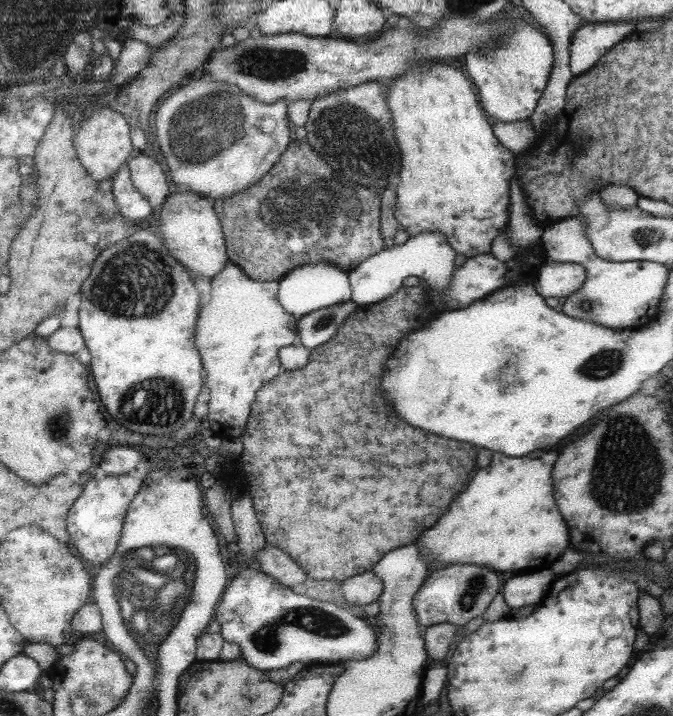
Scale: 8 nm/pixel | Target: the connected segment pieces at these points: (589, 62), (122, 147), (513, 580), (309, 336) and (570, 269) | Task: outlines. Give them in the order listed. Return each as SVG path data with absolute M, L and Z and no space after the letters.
M586 23L575 29L568 46L573 76L589 70L614 44L634 31L635 26L629 23Z
M103 108L92 111L89 119L81 120L79 131L74 136L74 148L77 150L78 160L91 177L97 182L105 181L125 165L125 158L131 150L129 142L129 128L126 118L113 109Z
M530 570L512 574L505 579L501 594L510 609L537 606L552 588L553 580L555 580L555 576L549 570L541 570L541 572L531 572Z
M353 302L347 304L337 304L331 308L318 308L317 311L310 312L309 315L303 315L298 318L297 330L299 344L306 349L311 350L325 340L331 338L335 328L341 324L341 320L355 308Z
M548 259L539 269L534 288L543 296L569 296L586 282L586 271L578 264Z

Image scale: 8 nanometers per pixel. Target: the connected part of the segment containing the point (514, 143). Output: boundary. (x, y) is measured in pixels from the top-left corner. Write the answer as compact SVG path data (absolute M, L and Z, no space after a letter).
M529 119L517 122L496 121L494 122L494 135L515 155L523 153L536 138L536 132Z

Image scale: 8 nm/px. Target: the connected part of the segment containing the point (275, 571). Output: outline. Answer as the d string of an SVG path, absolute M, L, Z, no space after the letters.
M265 543L253 556L259 569L267 576L274 577L285 587L306 582L306 573L299 569L298 564L282 549Z

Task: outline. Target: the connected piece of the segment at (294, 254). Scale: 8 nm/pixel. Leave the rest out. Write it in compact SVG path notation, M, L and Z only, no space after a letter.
M293 138L278 162L257 183L227 198L213 200L214 211L222 224L227 260L238 265L251 280L265 282L278 281L285 272L305 263L335 264L349 272L379 252L383 248L383 240L379 236L379 198L373 190L357 183L349 184L343 178L346 177L335 174L330 166L319 160L304 139L298 141Z

